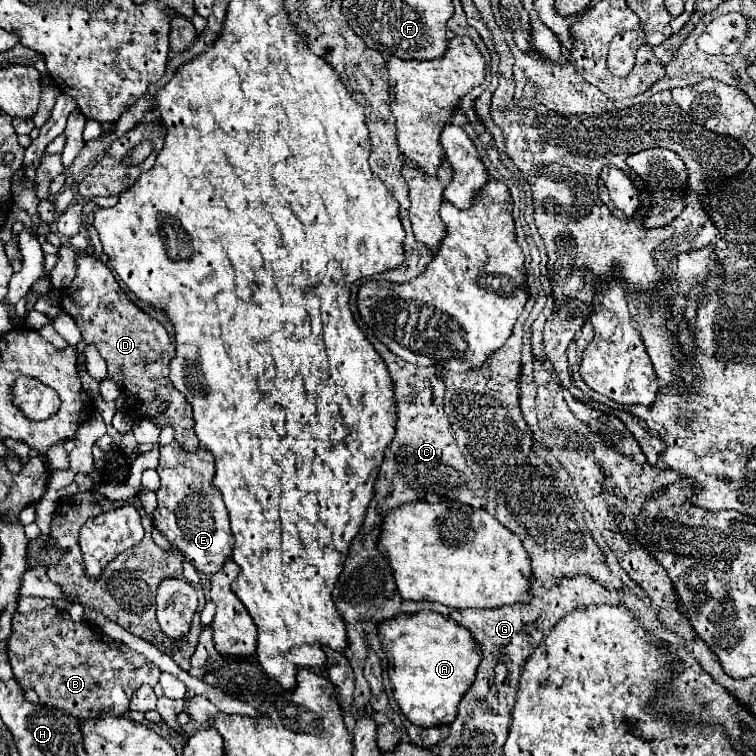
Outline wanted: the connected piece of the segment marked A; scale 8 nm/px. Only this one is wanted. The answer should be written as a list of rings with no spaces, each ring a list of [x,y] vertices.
[[[422,610],[380,622],[378,638],[388,658],[388,676],[402,714],[414,726],[450,724],[462,692],[474,682],[478,660],[482,660],[478,646],[470,640],[470,632],[438,612]]]

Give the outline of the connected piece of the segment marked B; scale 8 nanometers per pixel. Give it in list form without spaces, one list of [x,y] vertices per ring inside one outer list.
[[[48,606],[30,614],[16,612],[12,618],[12,634],[6,644],[6,654],[20,686],[32,688],[42,704],[54,706],[78,720],[98,720],[98,716],[104,714],[126,716],[134,690],[142,684],[156,686],[160,676],[160,668],[148,662],[142,654],[136,654],[128,646],[110,640],[110,636],[106,636],[96,624],[74,622],[66,610],[56,606]]]

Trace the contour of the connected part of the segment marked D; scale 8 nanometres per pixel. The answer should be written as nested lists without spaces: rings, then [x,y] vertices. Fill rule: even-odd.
[[[80,254],[78,256],[78,272],[76,278],[72,280],[72,284],[64,290],[60,290],[60,304],[62,308],[76,320],[84,340],[88,344],[96,344],[100,356],[106,360],[108,364],[108,376],[120,386],[120,390],[124,394],[130,396],[132,400],[132,408],[134,412],[140,414],[140,418],[150,416],[148,420],[152,424],[156,424],[158,428],[162,428],[164,424],[170,424],[174,428],[174,438],[180,444],[180,448],[184,452],[196,452],[200,448],[200,442],[194,434],[194,420],[192,420],[192,412],[190,412],[190,404],[186,402],[186,398],[170,384],[168,378],[168,364],[174,358],[174,342],[168,336],[166,328],[154,320],[148,312],[144,312],[142,308],[138,308],[134,302],[130,302],[130,298],[124,294],[124,290],[120,288],[118,280],[114,278],[112,270],[102,264],[100,260],[92,260],[88,254]],[[166,404],[164,412],[158,412],[160,406]]]

